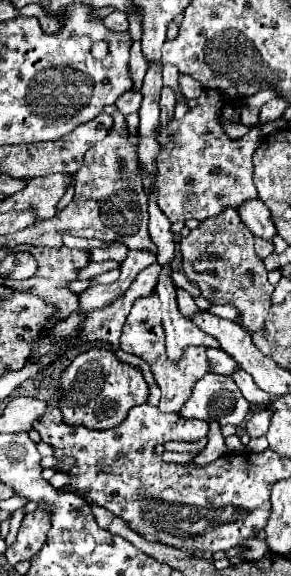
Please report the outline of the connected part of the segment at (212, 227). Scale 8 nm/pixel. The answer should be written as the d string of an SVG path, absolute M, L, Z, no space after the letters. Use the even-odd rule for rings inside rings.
M224 209L216 217L202 221L180 241L182 269L190 283L196 283L202 297L212 305L230 303L238 309L238 323L252 335L262 329L270 309L270 295L274 287L268 283L262 259L254 251L254 235L240 221L236 209Z

